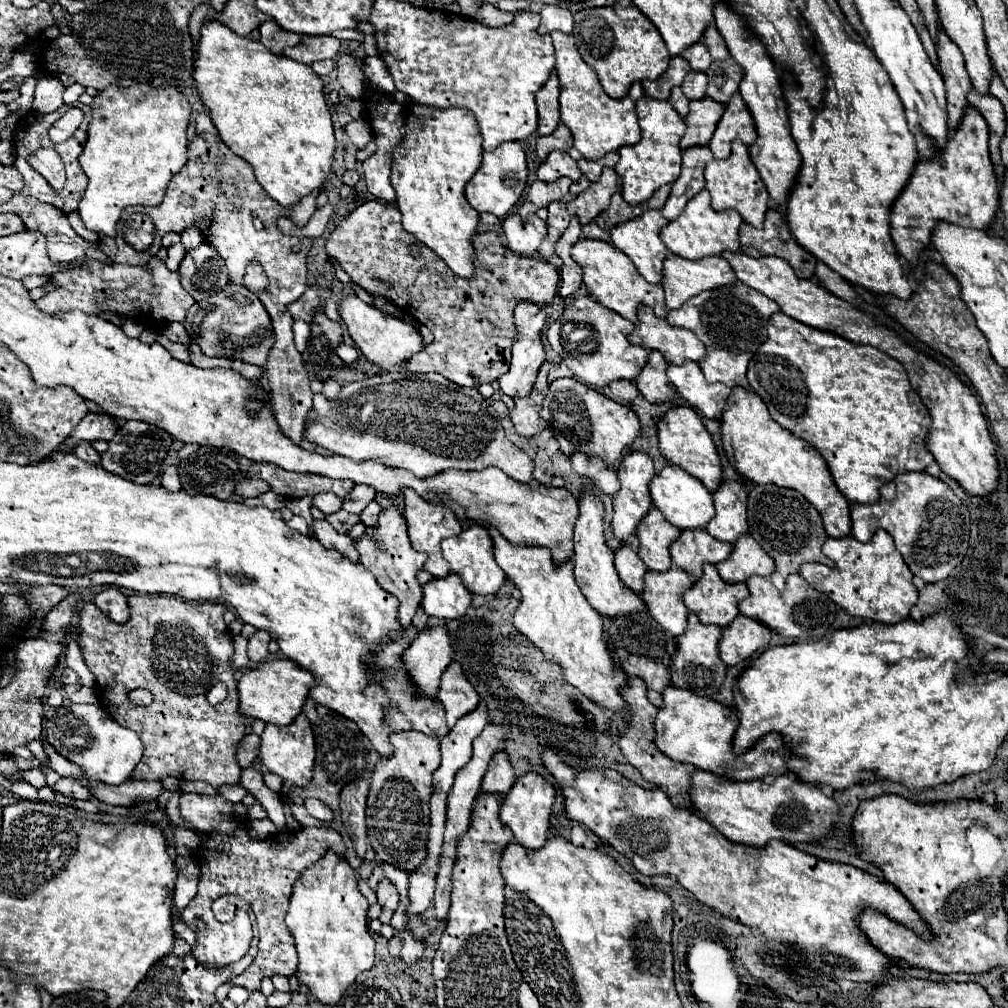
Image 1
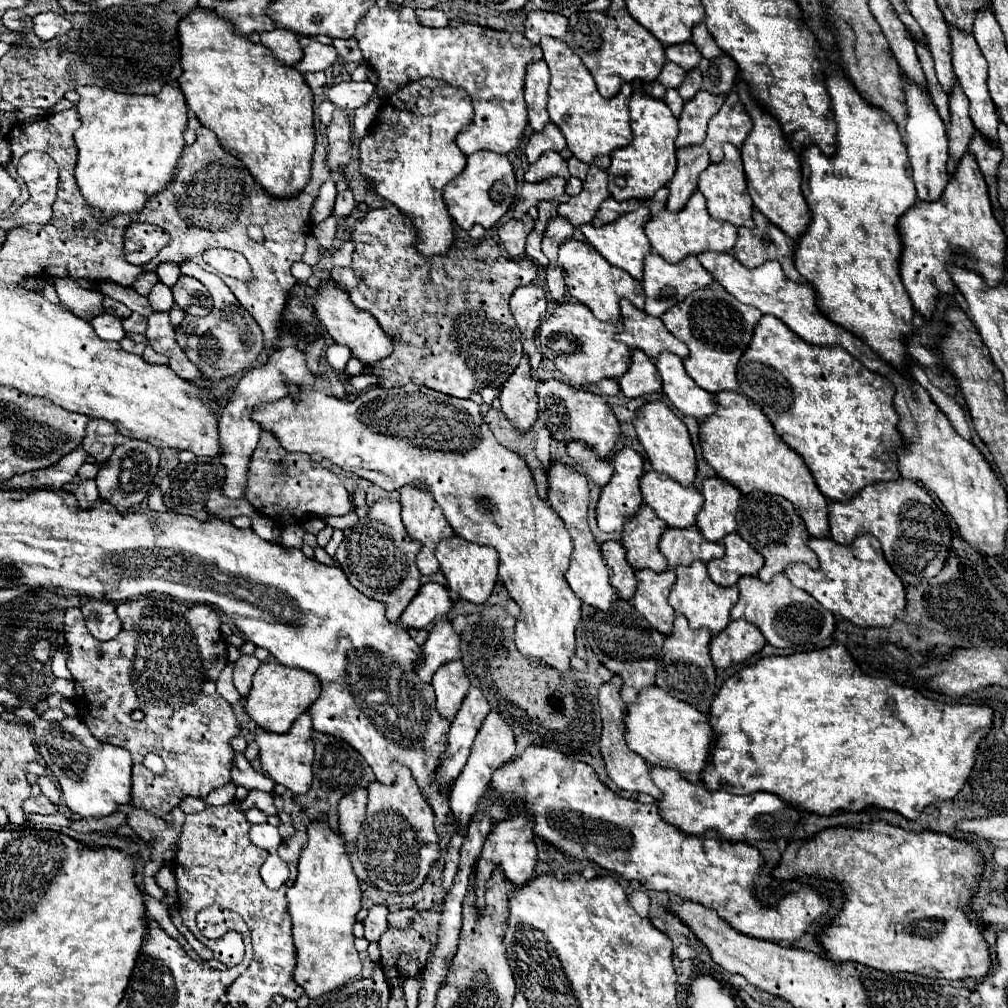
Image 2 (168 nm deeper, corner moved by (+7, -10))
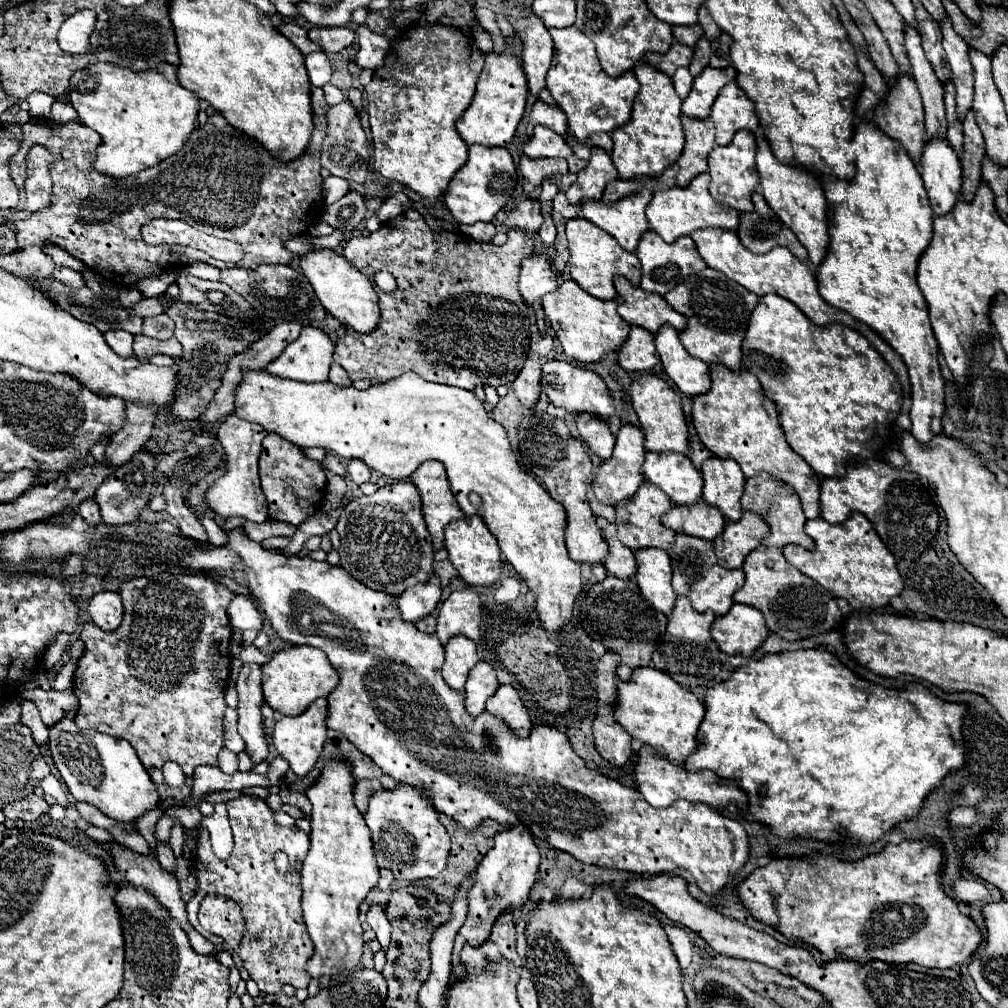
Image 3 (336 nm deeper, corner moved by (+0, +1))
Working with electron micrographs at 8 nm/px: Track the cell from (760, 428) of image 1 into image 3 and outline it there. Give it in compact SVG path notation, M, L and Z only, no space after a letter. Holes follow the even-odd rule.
M724 364L710 366L712 386L706 394L692 398L692 424L700 442L718 458L732 458L746 476L760 472L790 484L802 500L806 518L820 516L820 482L814 470L788 446L778 422L776 406L762 394L758 378L748 370L730 370Z

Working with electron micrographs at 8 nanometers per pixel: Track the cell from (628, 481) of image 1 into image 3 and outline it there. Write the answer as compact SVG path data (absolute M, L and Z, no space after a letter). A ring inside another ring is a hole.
M624 424L616 436L616 446L614 446L614 454L612 458L604 460L594 482L592 482L592 490L596 494L596 498L604 504L618 504L626 498L630 498L640 484L644 482L644 474L642 474L642 464L644 464L644 434L640 428L632 426L632 424Z

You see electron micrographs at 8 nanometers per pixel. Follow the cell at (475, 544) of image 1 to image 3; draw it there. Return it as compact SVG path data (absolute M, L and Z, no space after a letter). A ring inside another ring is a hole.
M466 516L450 522L444 528L444 536L446 536L444 546L448 550L448 558L468 586L490 586L500 578L500 564L502 564L500 548L494 534L486 528L480 516Z

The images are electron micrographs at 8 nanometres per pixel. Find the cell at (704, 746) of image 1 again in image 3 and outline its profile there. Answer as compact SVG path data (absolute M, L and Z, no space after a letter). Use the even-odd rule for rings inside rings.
M646 666L634 670L628 682L618 682L618 698L614 708L616 722L636 740L652 746L662 758L672 764L684 764L686 756L694 752L696 732L704 718L702 702L684 686L674 682L668 674Z

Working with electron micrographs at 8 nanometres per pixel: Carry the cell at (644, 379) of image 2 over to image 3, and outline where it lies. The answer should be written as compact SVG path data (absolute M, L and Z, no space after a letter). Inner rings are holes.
M632 326L626 344L618 350L618 362L628 372L650 372L654 370L660 360L654 348L654 336L644 328Z

